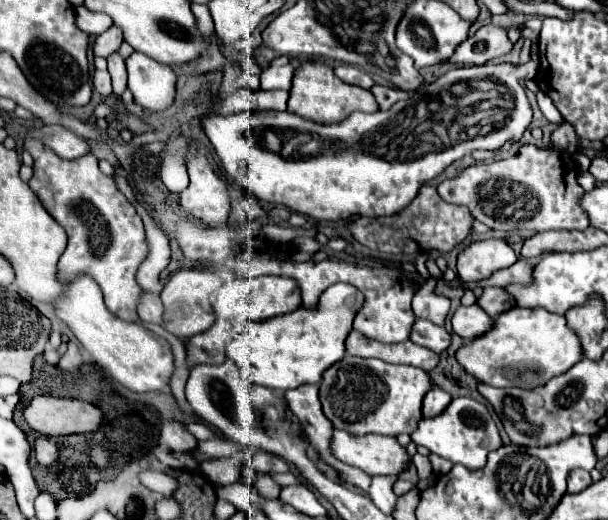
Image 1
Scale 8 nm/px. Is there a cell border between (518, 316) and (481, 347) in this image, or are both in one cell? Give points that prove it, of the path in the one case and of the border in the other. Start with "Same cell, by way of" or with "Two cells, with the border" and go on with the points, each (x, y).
Same cell, by way of (500, 334)

